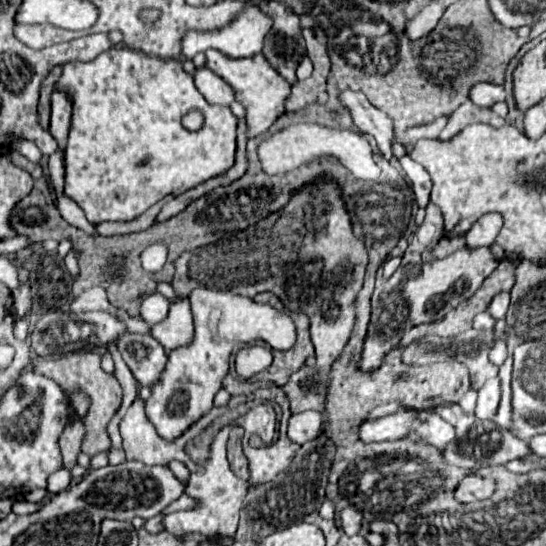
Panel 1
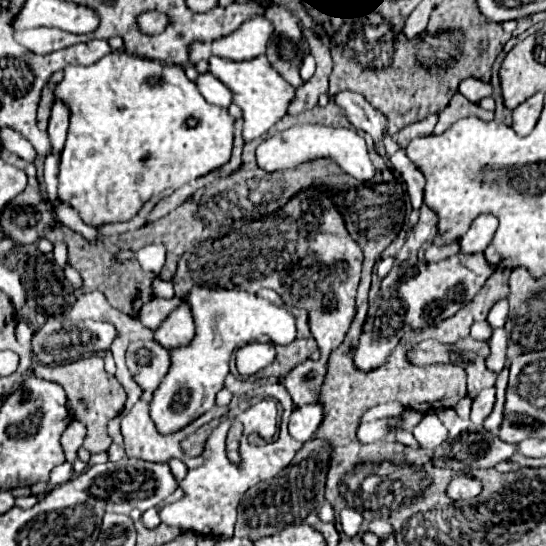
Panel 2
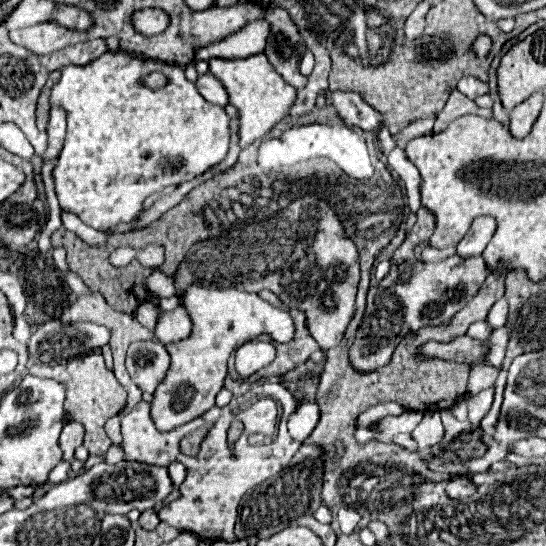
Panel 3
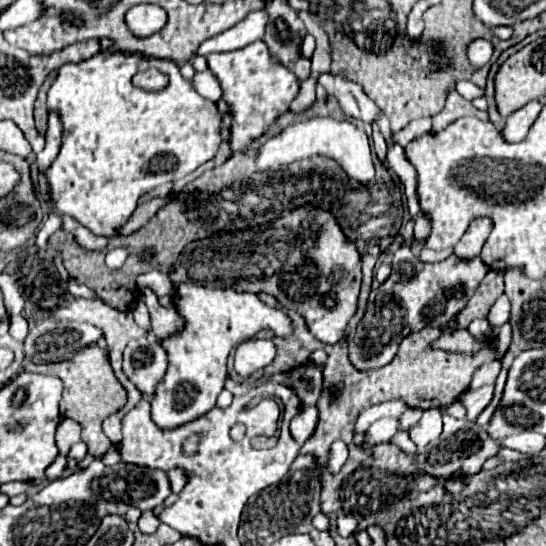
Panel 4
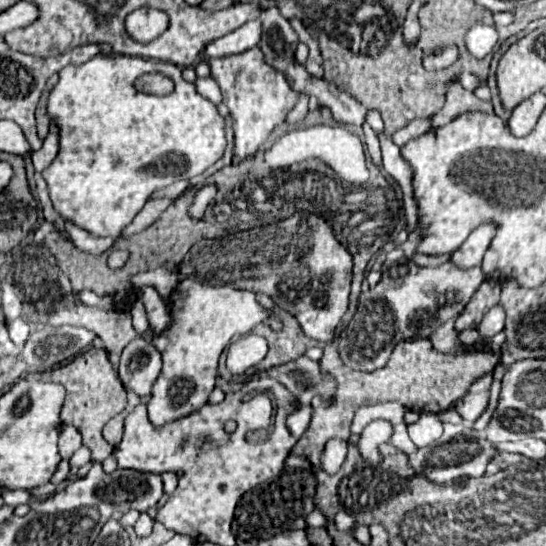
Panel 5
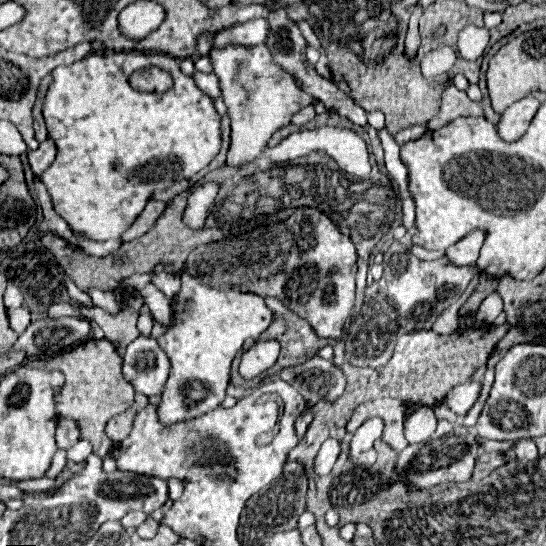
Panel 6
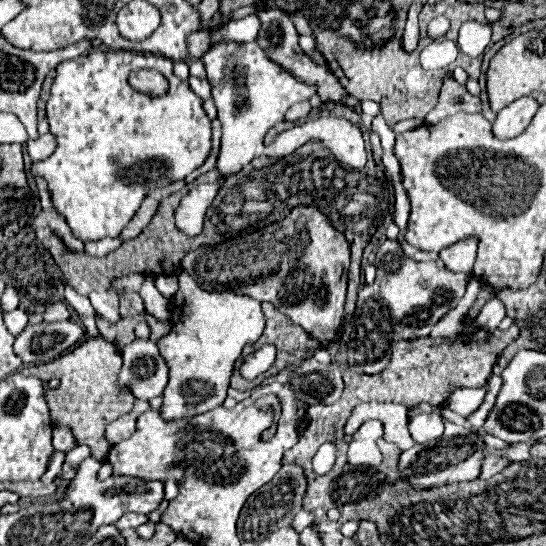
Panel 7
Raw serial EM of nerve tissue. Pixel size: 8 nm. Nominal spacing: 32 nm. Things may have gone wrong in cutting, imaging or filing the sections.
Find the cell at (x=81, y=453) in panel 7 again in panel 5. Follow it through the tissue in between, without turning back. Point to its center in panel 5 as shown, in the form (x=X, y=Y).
(x=81, y=457)

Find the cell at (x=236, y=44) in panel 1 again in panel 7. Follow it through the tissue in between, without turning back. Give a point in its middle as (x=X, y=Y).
(x=246, y=30)

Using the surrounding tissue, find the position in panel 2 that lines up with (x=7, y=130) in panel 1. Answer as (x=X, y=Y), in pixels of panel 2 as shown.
(x=6, y=132)

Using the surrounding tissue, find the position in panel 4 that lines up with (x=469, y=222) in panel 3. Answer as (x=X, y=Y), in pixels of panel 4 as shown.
(x=467, y=221)

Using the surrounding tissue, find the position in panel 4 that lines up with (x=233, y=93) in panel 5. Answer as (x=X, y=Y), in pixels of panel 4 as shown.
(x=231, y=88)

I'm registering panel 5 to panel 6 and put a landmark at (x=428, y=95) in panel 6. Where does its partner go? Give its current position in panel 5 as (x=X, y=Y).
(x=429, y=90)

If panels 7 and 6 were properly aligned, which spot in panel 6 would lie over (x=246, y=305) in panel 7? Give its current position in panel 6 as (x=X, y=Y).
(x=249, y=301)

